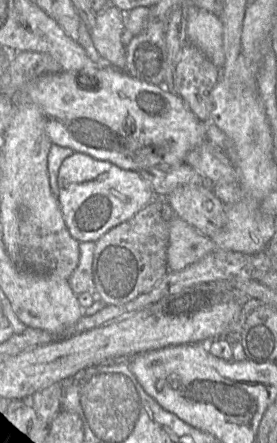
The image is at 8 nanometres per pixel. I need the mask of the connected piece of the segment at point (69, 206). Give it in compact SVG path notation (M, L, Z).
M73 152L62 162L58 173L59 195L66 226L78 242L96 242L114 226L129 219L155 197L151 185L135 170Z

